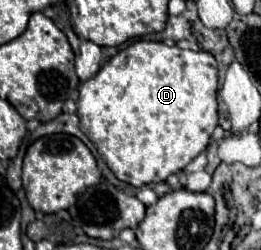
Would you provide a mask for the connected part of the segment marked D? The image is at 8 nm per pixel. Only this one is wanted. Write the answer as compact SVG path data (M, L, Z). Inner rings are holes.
M136 40L112 56L100 72L80 84L78 118L80 130L94 142L102 160L118 180L132 186L164 182L170 174L184 170L200 152L206 150L214 128L218 126L218 64L208 52L182 50L154 40Z

